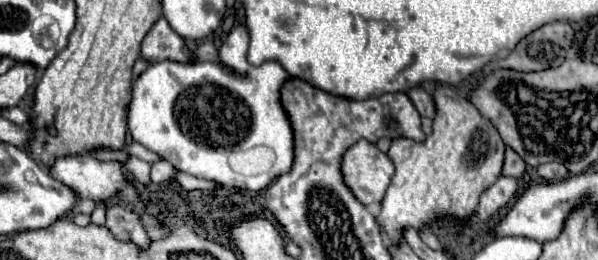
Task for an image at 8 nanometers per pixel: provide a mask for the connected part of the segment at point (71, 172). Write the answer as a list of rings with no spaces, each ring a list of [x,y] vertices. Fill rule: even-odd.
[[[82,153],[82,155],[66,155],[66,157],[58,157],[54,161],[54,165],[50,167],[50,175],[56,177],[58,181],[64,181],[66,185],[72,185],[72,189],[76,189],[76,193],[80,193],[80,197],[88,197],[94,201],[106,201],[114,195],[122,195],[122,199],[126,203],[136,203],[138,193],[134,189],[134,185],[130,185],[124,177],[122,165],[118,161],[98,161],[96,157]]]

